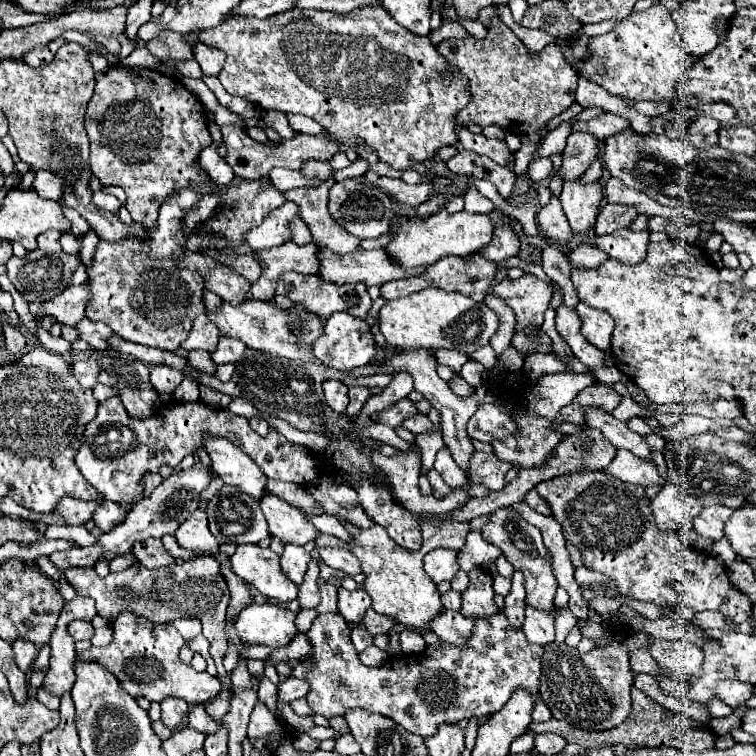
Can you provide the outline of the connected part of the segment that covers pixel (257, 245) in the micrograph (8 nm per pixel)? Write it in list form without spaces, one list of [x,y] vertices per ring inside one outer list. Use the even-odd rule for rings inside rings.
[[[285,202],[277,210],[269,212],[259,226],[253,226],[243,238],[253,250],[281,246],[289,240],[289,220],[297,216],[297,206],[293,202]]]

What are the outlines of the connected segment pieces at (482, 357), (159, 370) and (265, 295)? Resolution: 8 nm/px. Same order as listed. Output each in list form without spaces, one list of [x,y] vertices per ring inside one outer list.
[[[489,344],[483,346],[483,348],[479,348],[479,350],[475,350],[475,352],[471,352],[471,354],[467,354],[467,358],[469,358],[469,360],[475,360],[475,362],[479,362],[479,364],[483,364],[487,370],[493,370],[495,364],[497,364],[495,350],[493,350]]]
[[[153,366],[151,384],[157,392],[173,392],[183,380],[183,374],[171,366]]]
[[[251,286],[249,290],[249,300],[273,300],[275,296],[275,286]]]

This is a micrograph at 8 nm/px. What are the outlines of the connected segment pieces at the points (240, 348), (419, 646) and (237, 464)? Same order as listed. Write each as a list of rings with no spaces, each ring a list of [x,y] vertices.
[[[223,336],[217,344],[217,350],[211,354],[211,358],[215,364],[235,364],[243,356],[245,348],[247,346],[241,344],[241,340],[233,340],[233,338]]]
[[[403,630],[403,632],[399,634],[399,642],[401,642],[403,654],[421,654],[421,652],[427,648],[423,636],[419,636],[419,634],[413,632],[413,630]]]
[[[209,440],[207,452],[213,460],[213,472],[225,484],[239,486],[251,498],[261,500],[261,496],[267,492],[267,476],[245,452],[241,452],[235,444],[229,444],[225,440]]]

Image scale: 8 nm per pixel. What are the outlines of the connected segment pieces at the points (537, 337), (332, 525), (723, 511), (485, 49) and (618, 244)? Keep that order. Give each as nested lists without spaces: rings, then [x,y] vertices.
[[[541,330],[537,332],[515,332],[511,346],[515,346],[517,350],[531,354],[531,352],[551,352],[551,338],[547,334],[543,334]]]
[[[319,514],[319,516],[307,516],[315,526],[317,526],[317,530],[319,532],[323,532],[323,534],[331,534],[331,536],[335,536],[335,538],[339,538],[339,540],[343,540],[343,542],[349,542],[349,540],[353,540],[351,538],[351,534],[347,532],[347,528],[335,518],[335,516],[329,516],[329,514]]]
[[[709,506],[701,512],[701,516],[697,516],[695,532],[705,536],[705,538],[711,538],[711,540],[721,540],[723,538],[723,526],[731,514],[733,514],[731,508]]]
[[[493,20],[493,28],[485,40],[473,36],[443,40],[439,42],[439,52],[453,66],[459,67],[471,84],[473,100],[457,114],[457,120],[463,126],[471,122],[479,126],[497,124],[517,136],[531,134],[575,102],[577,74],[565,64],[561,50],[555,44],[549,44],[541,52],[529,52],[501,20]]]
[[[625,228],[625,230],[617,230],[617,232],[595,238],[595,248],[607,252],[609,258],[613,258],[621,264],[629,264],[629,266],[645,260],[647,244],[649,244],[647,230],[633,232],[633,230]]]

